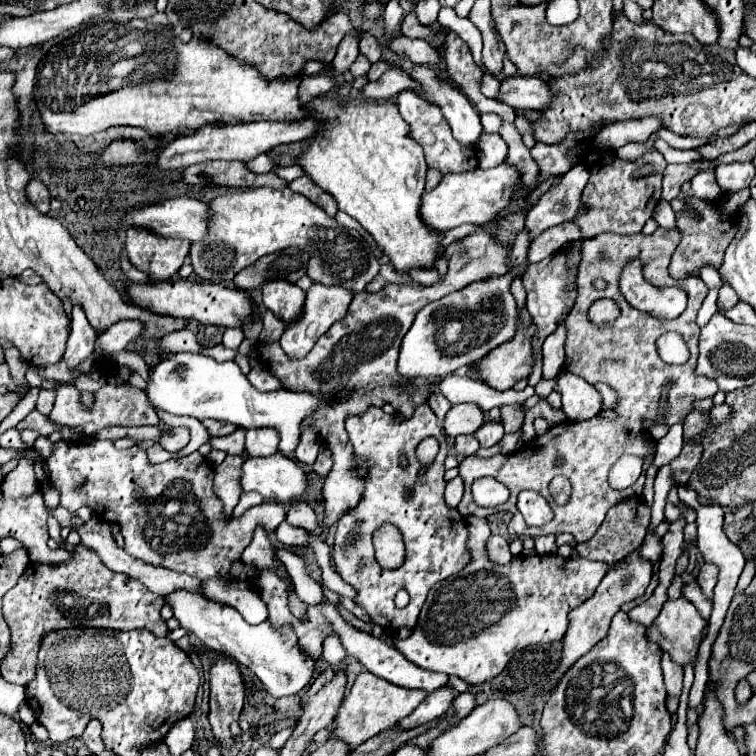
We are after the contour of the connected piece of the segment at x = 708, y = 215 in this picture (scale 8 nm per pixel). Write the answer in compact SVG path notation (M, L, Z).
M688 196L686 204L688 204L688 208L698 210L700 216L694 218L694 216L686 216L682 212L676 212L676 228L682 232L682 242L676 248L676 252L672 256L672 262L668 266L668 272L674 280L696 276L700 272L700 268L704 268L704 266L714 266L716 270L720 270L724 252L726 252L726 248L730 246L730 242L734 240L734 236L738 232L740 214L736 212L732 216L724 216L720 202L706 202L706 200Z

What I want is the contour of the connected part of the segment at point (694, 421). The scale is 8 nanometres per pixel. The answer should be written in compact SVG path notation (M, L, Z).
M692 410L690 416L684 418L682 426L684 426L684 438L692 440L694 436L698 436L708 422L708 412L700 412L700 410Z

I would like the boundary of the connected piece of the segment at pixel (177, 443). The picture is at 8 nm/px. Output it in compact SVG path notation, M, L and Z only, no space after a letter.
M170 428L170 436L164 436L162 440L160 440L160 444L162 444L162 448L166 448L166 450L180 450L182 446L186 446L190 442L190 432L188 432L188 428Z

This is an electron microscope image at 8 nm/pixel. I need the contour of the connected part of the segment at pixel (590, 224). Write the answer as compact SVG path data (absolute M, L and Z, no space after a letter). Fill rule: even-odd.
M652 150L652 152L646 152L642 158L638 158L636 162L624 162L624 160L618 160L614 156L614 152L600 152L600 154L588 156L586 160L588 160L588 166L590 166L590 180L588 180L588 186L584 188L584 194L582 194L582 204L586 206L586 210L580 212L574 218L574 224L580 228L582 236L584 238L594 238L596 234L602 234L602 232L616 232L616 234L628 234L628 236L638 234L642 230L642 226L646 224L646 220L652 216L654 206L661 199L662 170L666 166L664 156L656 150ZM645 165L653 168L653 173L642 176L642 178L634 178L632 174Z

